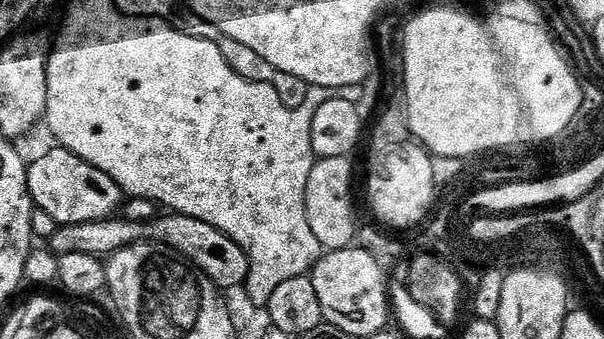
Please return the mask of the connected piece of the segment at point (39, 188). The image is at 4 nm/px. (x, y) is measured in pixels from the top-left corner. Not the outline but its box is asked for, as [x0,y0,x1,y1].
[27,146,125,224]

